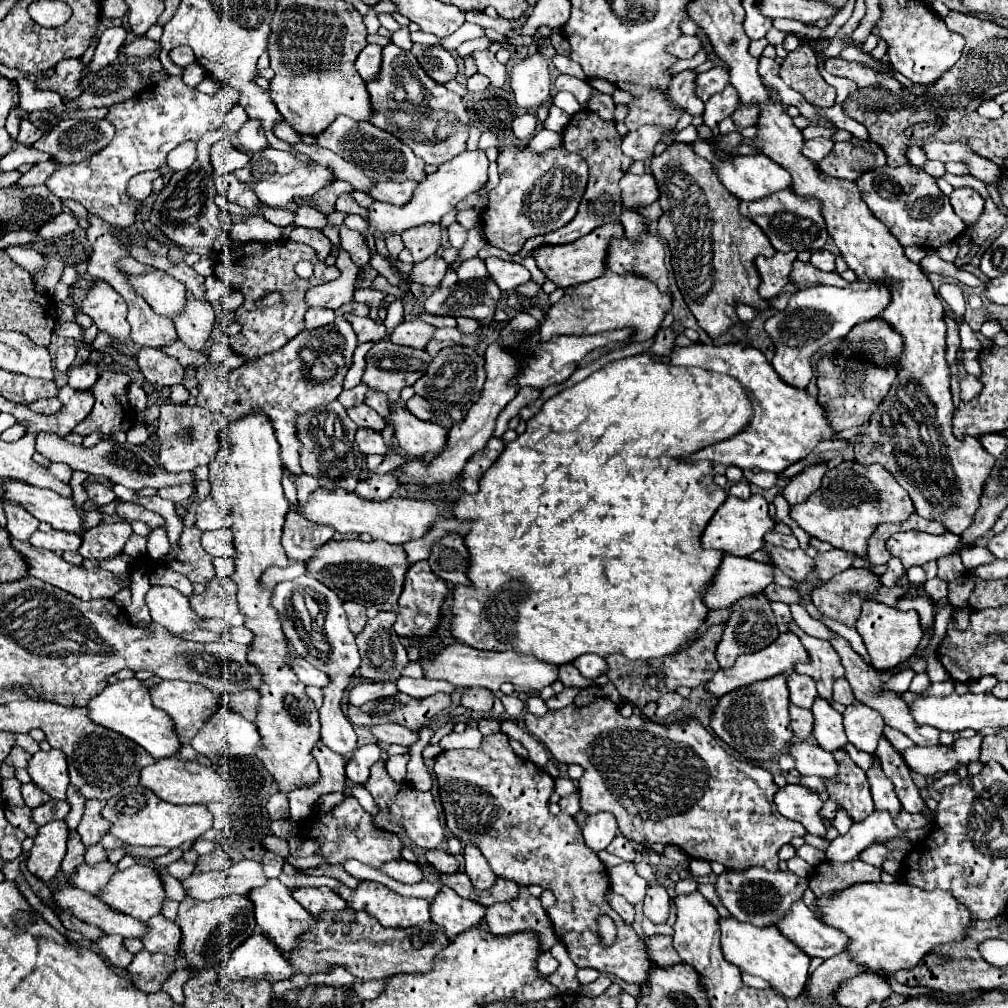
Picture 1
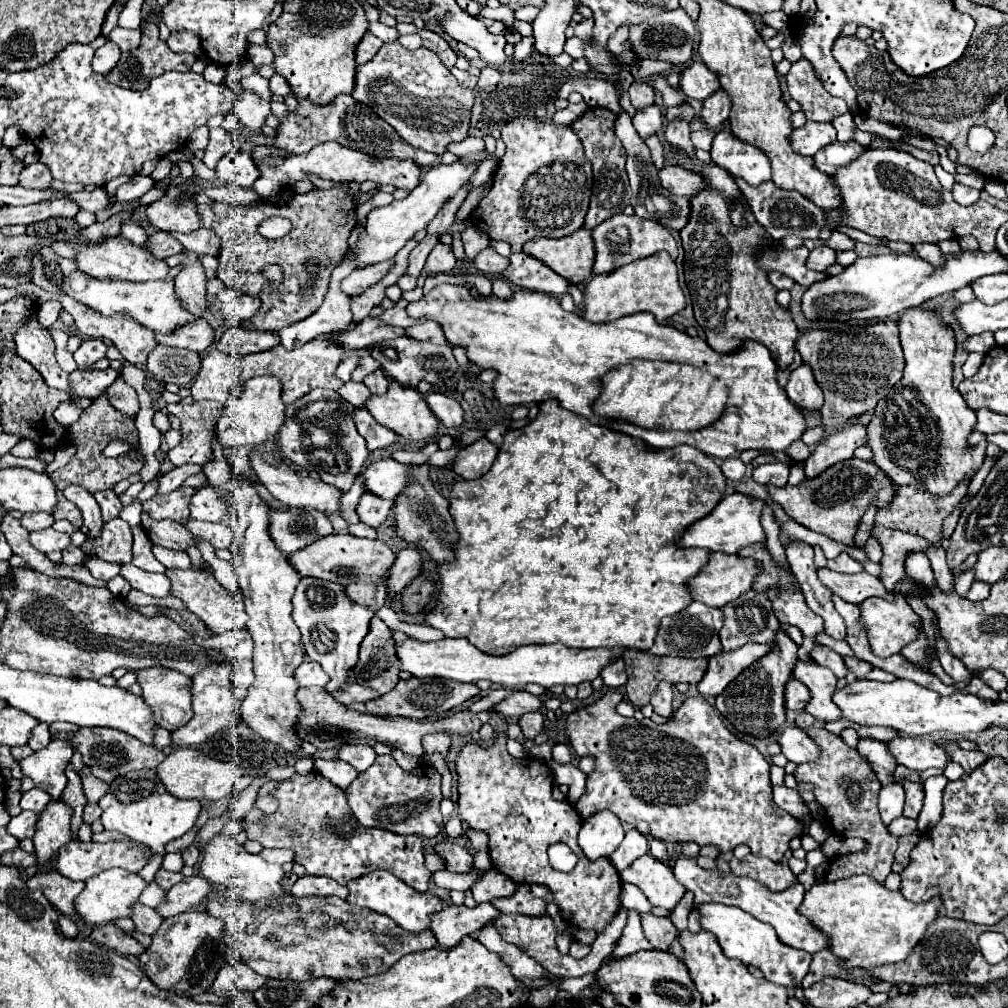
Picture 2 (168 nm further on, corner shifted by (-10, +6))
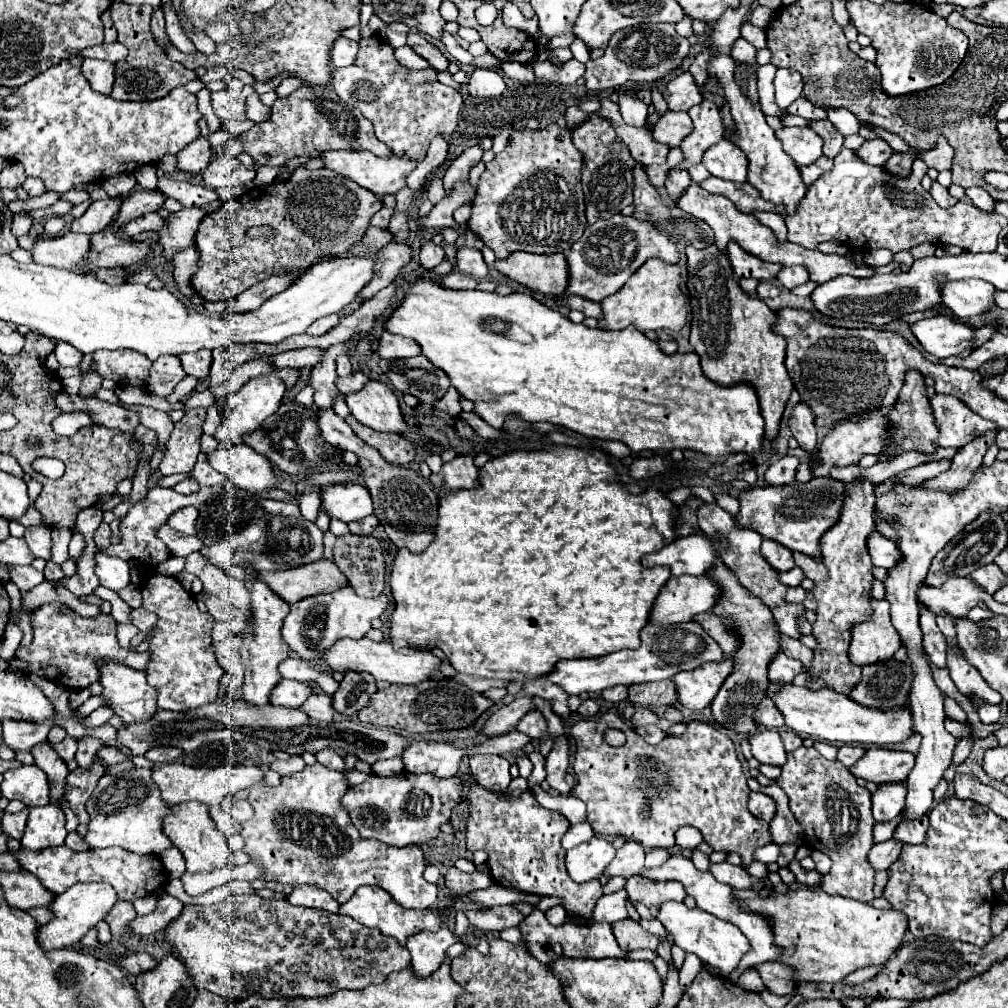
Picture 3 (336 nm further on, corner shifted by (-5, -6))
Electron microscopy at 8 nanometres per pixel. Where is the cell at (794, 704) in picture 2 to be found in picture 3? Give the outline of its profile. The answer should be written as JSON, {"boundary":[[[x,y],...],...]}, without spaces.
{"boundary":[[[764,698],[754,714],[754,720],[766,728],[780,728],[784,726],[784,720],[782,720],[782,712],[778,712],[778,708],[774,708],[774,700],[770,698]]]}

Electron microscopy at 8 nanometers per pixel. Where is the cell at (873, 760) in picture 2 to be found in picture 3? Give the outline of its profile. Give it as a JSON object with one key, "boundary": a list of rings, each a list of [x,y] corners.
{"boundary":[[[840,746],[838,750],[838,760],[844,764],[844,766],[854,766],[862,756],[864,756],[866,748],[864,746]]]}

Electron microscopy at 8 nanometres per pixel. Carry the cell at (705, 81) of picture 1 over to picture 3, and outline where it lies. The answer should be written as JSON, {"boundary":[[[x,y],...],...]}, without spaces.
{"boundary":[[[682,72],[676,78],[672,78],[666,84],[662,96],[668,102],[668,110],[684,110],[684,112],[688,112],[694,104],[700,104],[704,100],[690,72]]]}

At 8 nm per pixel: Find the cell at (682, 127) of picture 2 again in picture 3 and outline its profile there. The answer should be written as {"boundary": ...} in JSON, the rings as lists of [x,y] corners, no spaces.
{"boundary":[[[672,168],[666,176],[666,190],[676,200],[690,186],[690,182],[692,182],[692,178],[688,172],[682,172],[680,168]]]}

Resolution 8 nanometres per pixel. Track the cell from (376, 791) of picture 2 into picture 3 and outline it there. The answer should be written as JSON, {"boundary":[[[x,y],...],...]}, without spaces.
{"boundary":[[[402,772],[390,778],[368,774],[362,784],[348,788],[342,796],[342,806],[362,838],[374,838],[388,846],[406,846],[424,844],[436,838],[440,824],[450,820],[450,810],[460,800],[466,800],[464,778],[438,778],[430,774]]]}

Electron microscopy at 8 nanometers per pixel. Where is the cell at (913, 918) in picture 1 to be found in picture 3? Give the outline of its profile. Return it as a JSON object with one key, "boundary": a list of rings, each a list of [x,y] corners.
{"boundary":[[[820,888],[790,890],[770,900],[744,900],[744,906],[772,918],[776,944],[784,948],[780,962],[790,964],[802,982],[842,982],[858,968],[886,964],[908,930],[906,916],[894,908],[878,910],[860,900],[830,896]]]}

